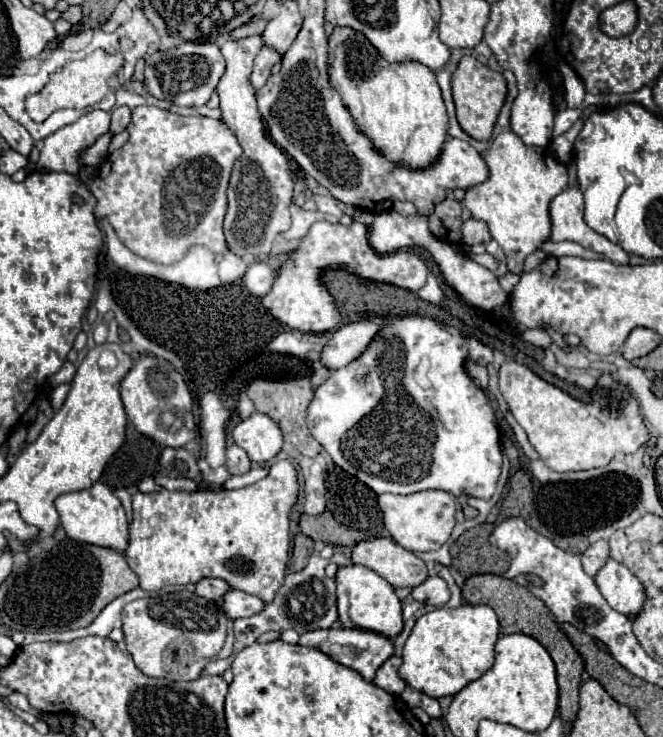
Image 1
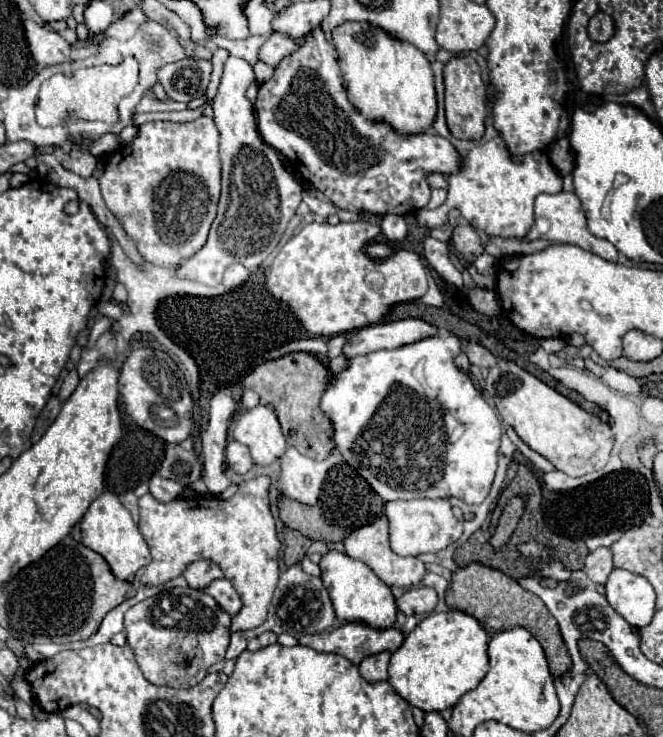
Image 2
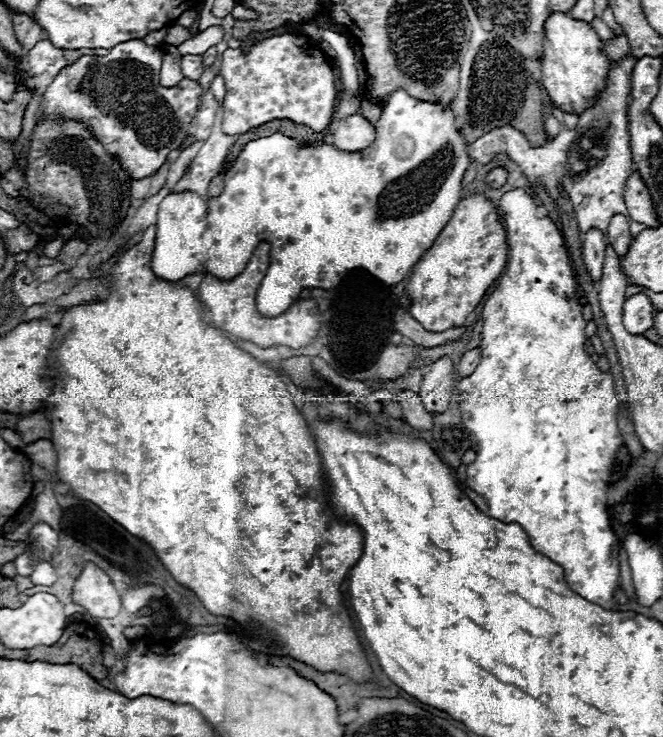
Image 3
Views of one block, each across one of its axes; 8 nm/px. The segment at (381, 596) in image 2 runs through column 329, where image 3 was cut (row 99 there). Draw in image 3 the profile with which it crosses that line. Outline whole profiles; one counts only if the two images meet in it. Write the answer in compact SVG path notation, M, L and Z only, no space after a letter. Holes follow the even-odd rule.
M554 12L544 22L542 48L544 48L544 54L540 58L542 86L562 112L580 114L584 108L592 104L596 94L602 90L610 68L608 56L602 54L600 36L592 30L588 22L574 20L570 14Z

